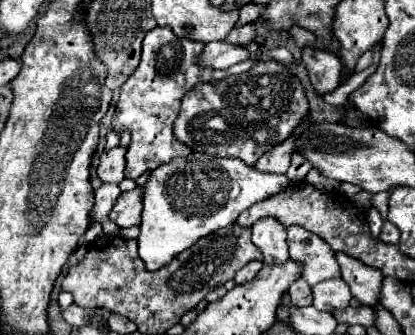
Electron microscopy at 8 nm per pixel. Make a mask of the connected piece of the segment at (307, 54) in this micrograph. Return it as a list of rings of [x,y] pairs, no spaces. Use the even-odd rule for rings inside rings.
[[[305,46],[301,52],[301,62],[305,64],[317,94],[327,94],[339,86],[341,62],[335,54],[327,50],[317,50],[313,46]]]

